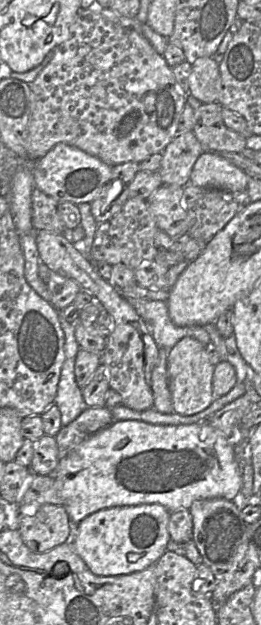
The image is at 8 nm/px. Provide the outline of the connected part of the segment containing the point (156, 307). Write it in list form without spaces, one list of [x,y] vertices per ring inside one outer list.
[[[126,298],[146,324],[157,346],[171,350],[184,337],[192,337],[206,346],[211,342],[203,326],[176,326],[170,319],[167,302]]]

